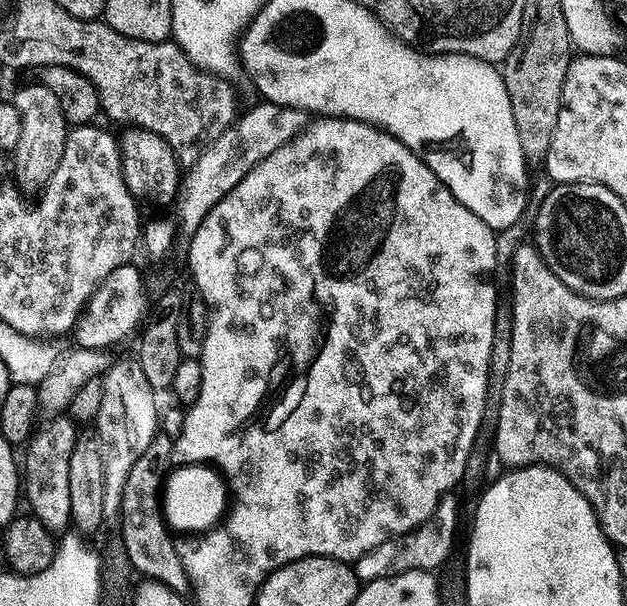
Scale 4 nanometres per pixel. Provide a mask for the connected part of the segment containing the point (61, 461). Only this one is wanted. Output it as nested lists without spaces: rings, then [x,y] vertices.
[[[58,416],[50,426],[50,442],[42,446],[42,455],[38,462],[30,462],[24,466],[24,498],[30,501],[29,513],[44,524],[51,535],[58,536],[71,525],[72,496],[68,492],[68,460],[72,456],[72,448],[80,433],[75,419],[69,416]]]

